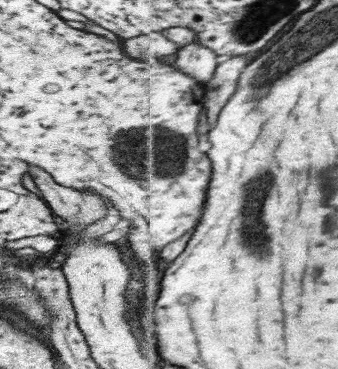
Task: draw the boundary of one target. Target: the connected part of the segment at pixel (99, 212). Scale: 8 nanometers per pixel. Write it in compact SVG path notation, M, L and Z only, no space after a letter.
M27 165L27 174L32 178L41 193L41 199L46 202L53 216L69 221L71 226L87 226L107 212L104 201L89 189L61 186L45 170L33 165Z

